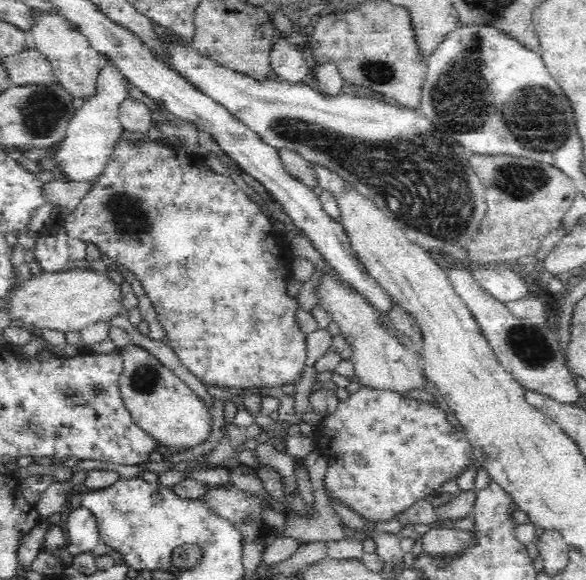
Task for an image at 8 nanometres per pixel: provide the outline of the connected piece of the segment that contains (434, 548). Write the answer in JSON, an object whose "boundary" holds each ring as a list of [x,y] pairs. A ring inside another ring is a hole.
{"boundary":[[[431,528],[421,535],[423,551],[435,556],[454,556],[469,542],[470,531],[453,528]]]}

